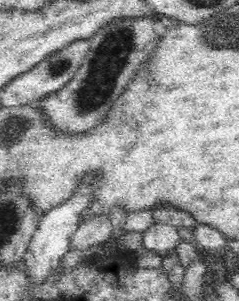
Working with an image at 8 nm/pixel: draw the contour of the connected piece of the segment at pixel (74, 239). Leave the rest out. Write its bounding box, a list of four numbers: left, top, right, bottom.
[70,216,115,250]

